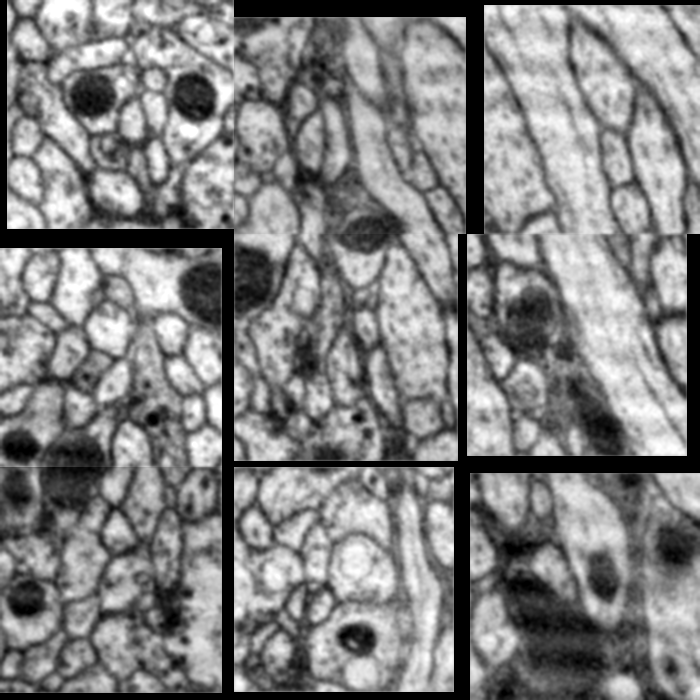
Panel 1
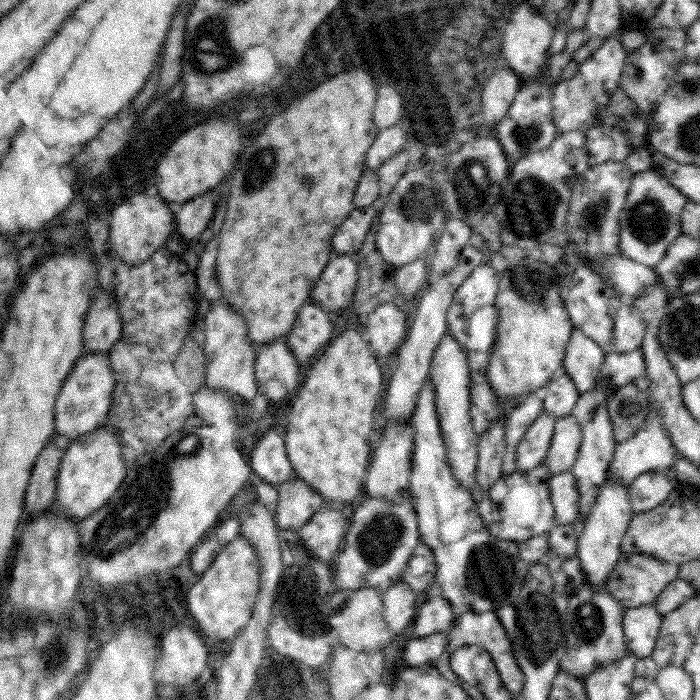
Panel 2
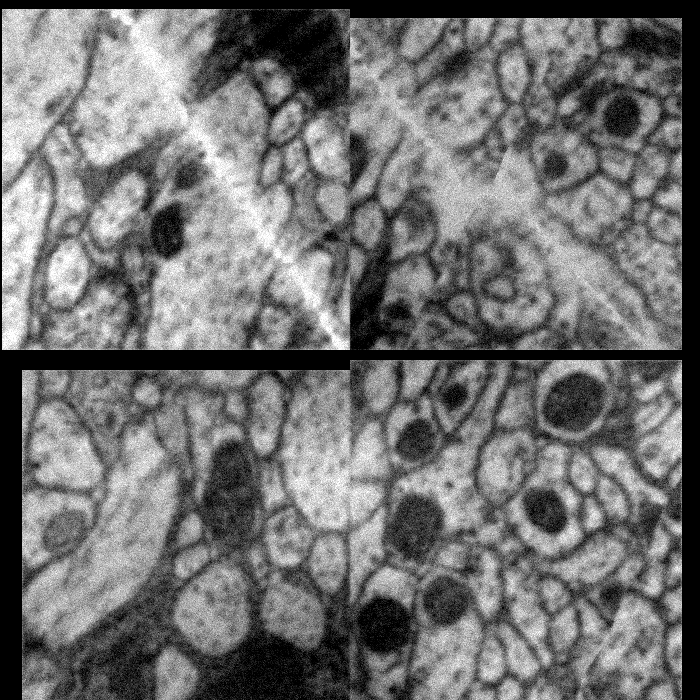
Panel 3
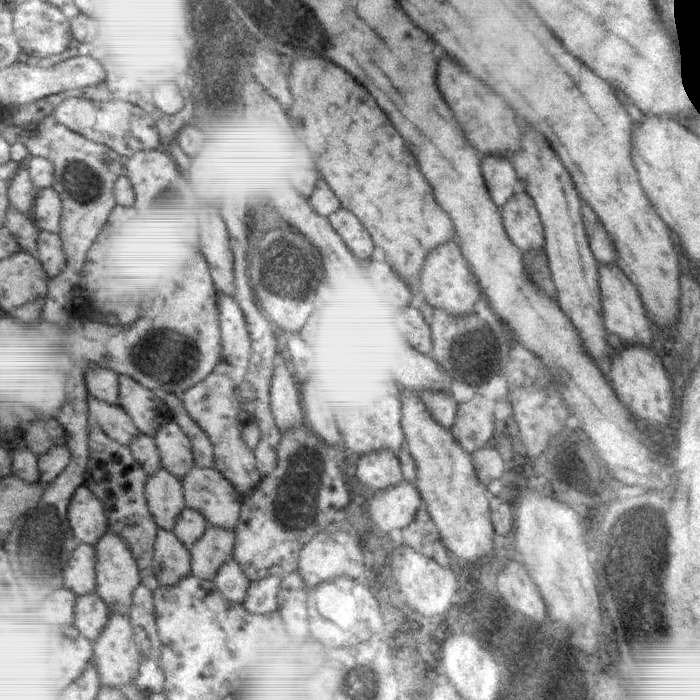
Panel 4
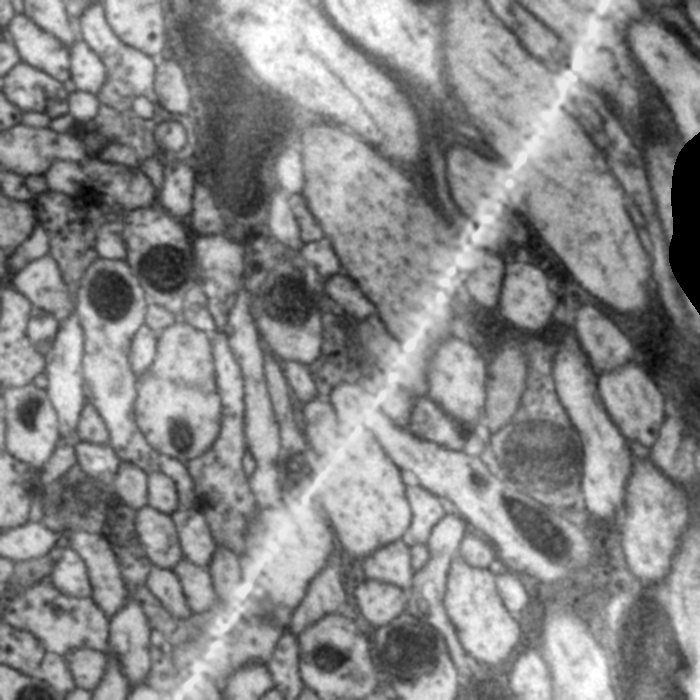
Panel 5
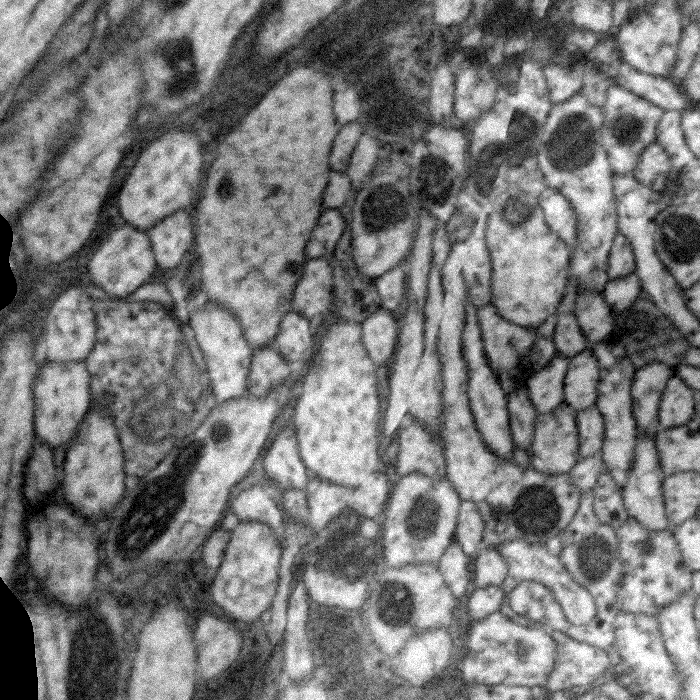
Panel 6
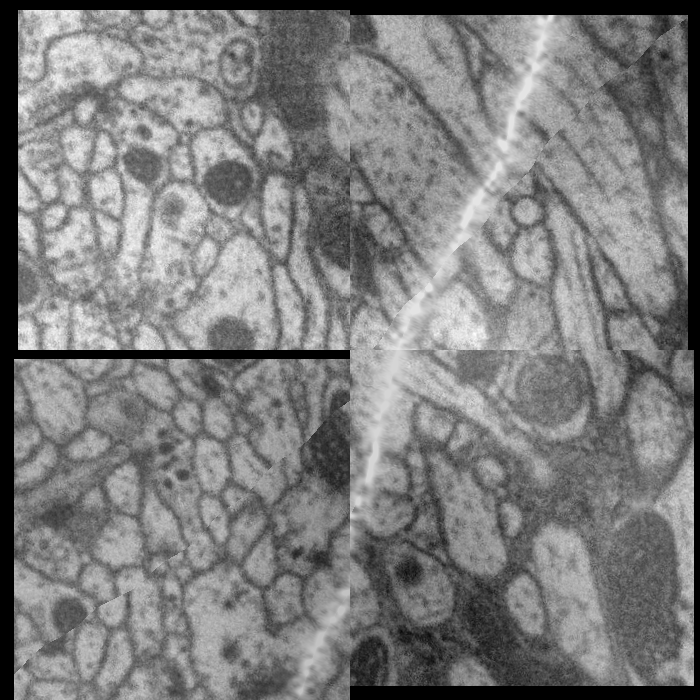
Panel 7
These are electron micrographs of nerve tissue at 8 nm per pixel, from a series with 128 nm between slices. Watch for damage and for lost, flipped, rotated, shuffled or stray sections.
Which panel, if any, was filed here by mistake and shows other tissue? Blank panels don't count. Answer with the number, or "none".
none

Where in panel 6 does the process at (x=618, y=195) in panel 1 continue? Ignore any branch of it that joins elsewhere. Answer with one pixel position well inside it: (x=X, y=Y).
(x=126, y=260)

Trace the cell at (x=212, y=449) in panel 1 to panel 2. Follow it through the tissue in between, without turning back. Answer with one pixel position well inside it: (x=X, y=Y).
(x=561, y=451)

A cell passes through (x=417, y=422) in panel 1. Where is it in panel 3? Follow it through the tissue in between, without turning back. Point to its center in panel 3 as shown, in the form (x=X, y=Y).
(x=286, y=538)

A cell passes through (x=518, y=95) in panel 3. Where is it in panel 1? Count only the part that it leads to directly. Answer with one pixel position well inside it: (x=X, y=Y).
(x=197, y=495)

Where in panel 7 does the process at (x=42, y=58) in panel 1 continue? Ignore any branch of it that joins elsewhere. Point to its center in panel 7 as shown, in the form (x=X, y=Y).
(x=83, y=65)

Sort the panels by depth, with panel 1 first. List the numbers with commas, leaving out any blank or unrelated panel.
1, 4, 7, 5, 6, 2, 3

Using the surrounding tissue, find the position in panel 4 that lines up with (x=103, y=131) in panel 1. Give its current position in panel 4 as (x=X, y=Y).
(x=1, y=228)

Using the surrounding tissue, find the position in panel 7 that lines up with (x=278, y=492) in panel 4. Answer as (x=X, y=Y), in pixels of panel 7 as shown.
(x=310, y=492)

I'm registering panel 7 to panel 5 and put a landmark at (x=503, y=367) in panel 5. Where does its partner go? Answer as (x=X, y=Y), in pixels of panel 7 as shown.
(x=513, y=328)

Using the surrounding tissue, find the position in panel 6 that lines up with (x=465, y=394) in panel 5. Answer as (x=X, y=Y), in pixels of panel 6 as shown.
(x=218, y=337)

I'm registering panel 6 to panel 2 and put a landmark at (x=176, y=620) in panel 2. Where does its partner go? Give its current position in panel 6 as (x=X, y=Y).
(x=199, y=625)

